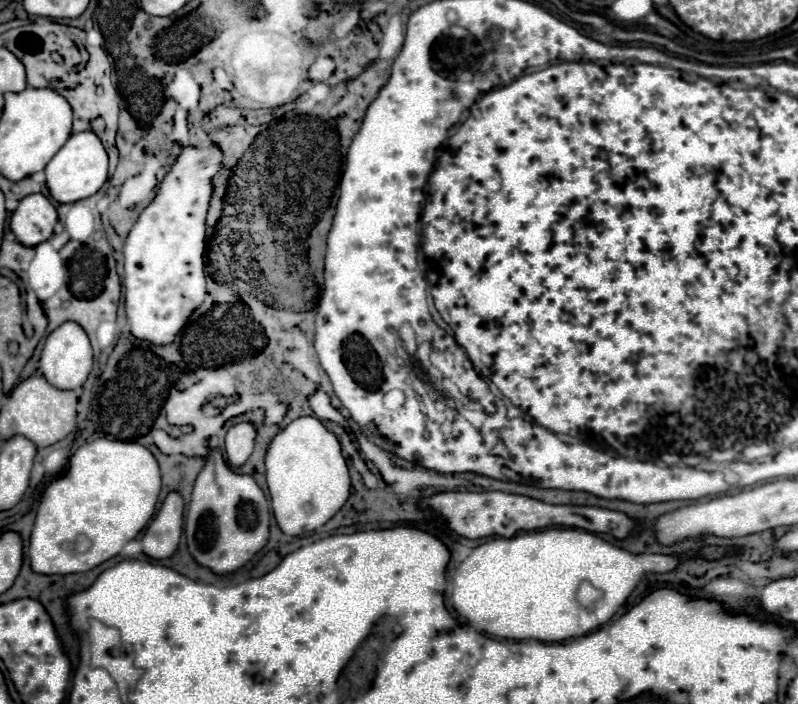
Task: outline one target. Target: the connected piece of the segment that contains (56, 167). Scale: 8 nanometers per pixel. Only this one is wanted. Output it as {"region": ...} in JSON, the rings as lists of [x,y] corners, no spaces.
{"region":[[[94,131],[74,133],[46,165],[46,185],[58,203],[74,203],[94,195],[108,179],[108,153]]]}

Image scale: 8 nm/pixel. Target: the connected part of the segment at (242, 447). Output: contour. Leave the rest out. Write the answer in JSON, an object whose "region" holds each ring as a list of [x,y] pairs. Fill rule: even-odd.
{"region":[[[236,423],[226,433],[226,459],[232,467],[240,467],[252,453],[256,427],[252,423]]]}

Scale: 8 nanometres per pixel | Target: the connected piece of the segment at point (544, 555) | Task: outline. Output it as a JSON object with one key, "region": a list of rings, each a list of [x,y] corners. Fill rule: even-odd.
{"region":[[[544,529],[534,533],[520,533],[512,539],[498,537],[476,547],[458,567],[452,579],[452,605],[456,613],[480,633],[514,641],[536,639],[544,643],[558,643],[588,635],[590,631],[608,623],[644,573],[668,573],[674,571],[680,561],[680,555],[632,555],[600,539],[598,535],[580,529]],[[584,581],[602,591],[602,597],[594,601],[592,607],[584,607],[576,599],[578,587]]]}

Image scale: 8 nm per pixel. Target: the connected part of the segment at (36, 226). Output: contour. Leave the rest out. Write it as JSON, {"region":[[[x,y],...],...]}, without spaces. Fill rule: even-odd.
{"region":[[[42,193],[28,195],[20,201],[10,219],[10,229],[22,245],[36,247],[52,237],[58,213],[48,197]]]}

